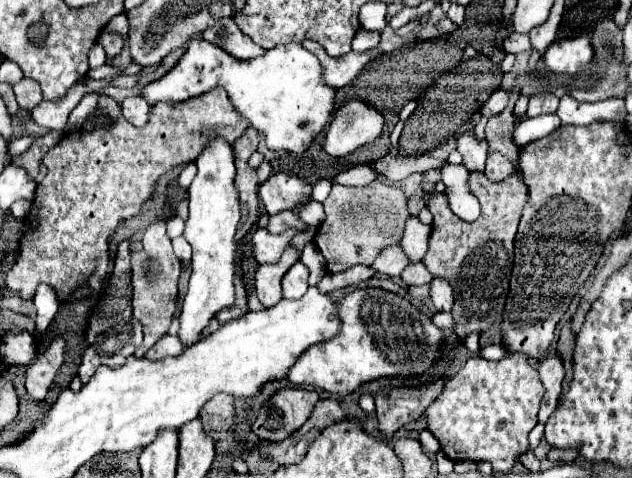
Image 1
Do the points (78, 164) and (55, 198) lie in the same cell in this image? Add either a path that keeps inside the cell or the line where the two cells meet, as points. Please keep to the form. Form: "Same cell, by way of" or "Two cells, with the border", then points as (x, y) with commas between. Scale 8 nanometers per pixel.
Same cell, by way of (56, 193)

